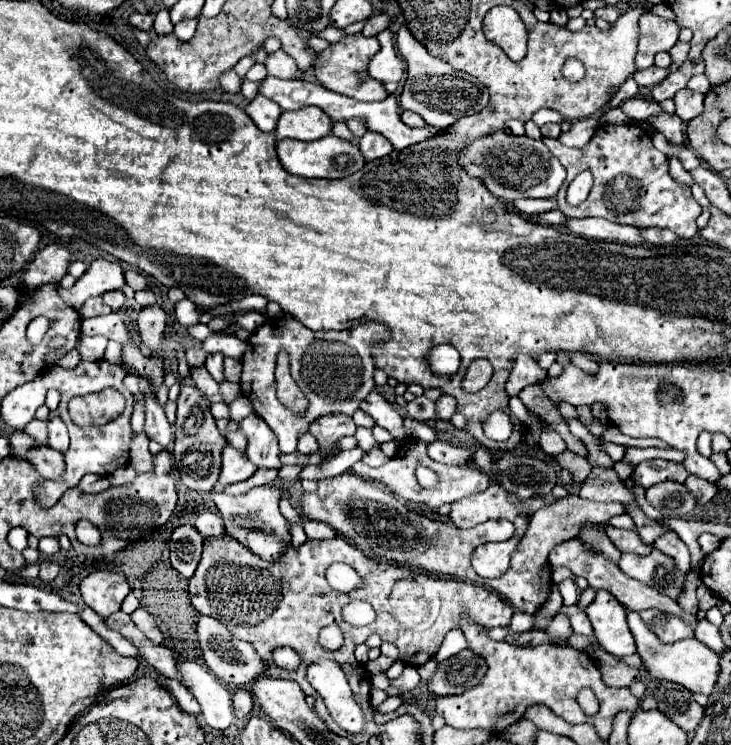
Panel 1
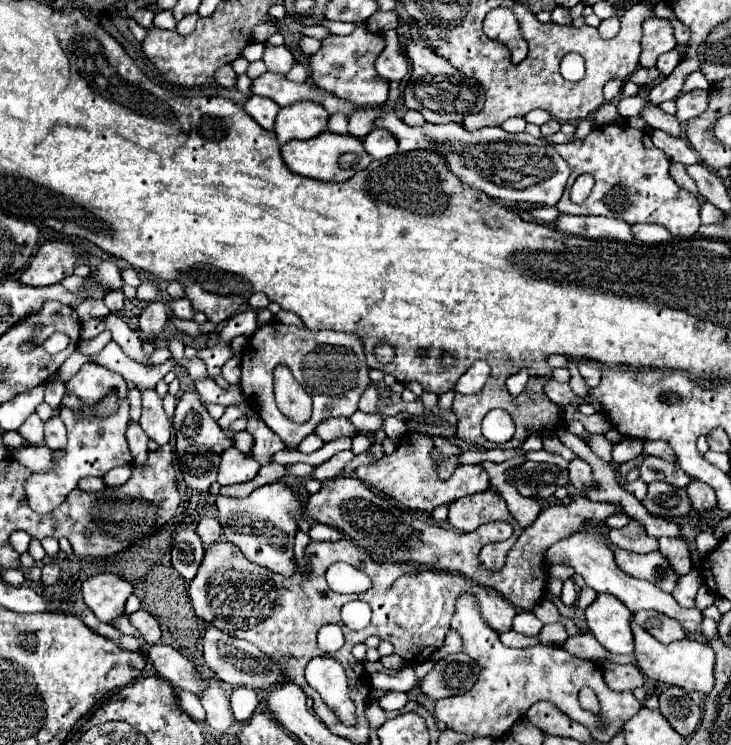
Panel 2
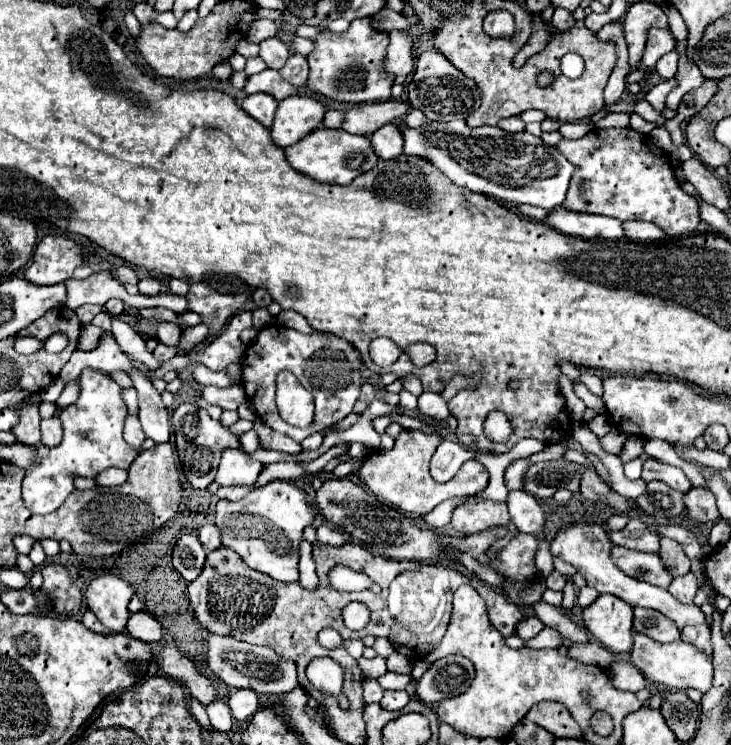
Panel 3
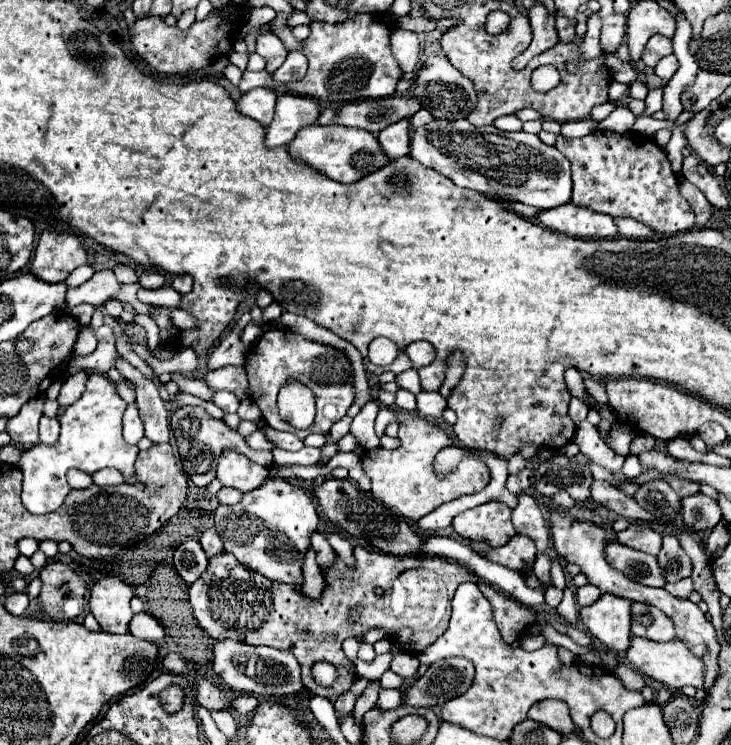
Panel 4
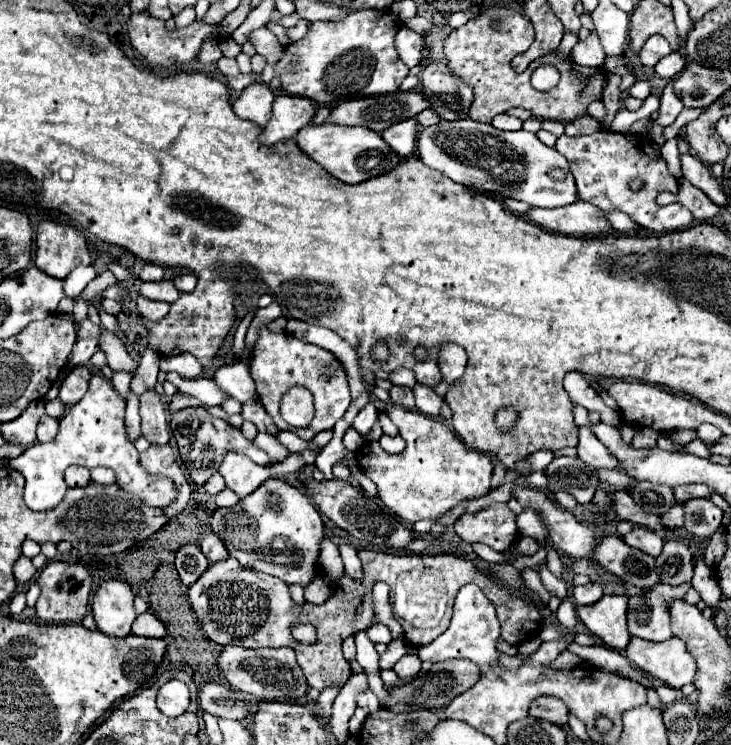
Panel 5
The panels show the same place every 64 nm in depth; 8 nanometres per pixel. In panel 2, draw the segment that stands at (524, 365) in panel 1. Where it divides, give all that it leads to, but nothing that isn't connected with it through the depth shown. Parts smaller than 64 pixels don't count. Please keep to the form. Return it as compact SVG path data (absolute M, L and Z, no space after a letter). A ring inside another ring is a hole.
M520 368L516 374L512 374L512 376L506 380L508 392L510 392L514 398L520 396L520 394L524 392L524 388L526 388L526 384L528 384L530 378L532 378L532 376L530 376L530 368Z

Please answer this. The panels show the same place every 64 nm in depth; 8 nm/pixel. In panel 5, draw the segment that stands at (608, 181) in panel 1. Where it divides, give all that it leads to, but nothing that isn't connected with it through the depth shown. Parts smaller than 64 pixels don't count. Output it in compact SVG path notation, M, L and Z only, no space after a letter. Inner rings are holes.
M602 128L590 136L570 138L562 134L556 140L556 148L570 162L570 172L574 174L576 188L578 188L578 200L590 202L598 206L602 212L612 212L612 210L624 212L636 224L656 234L678 232L678 230L688 228L694 222L692 212L680 202L658 206L656 196L660 192L678 194L678 180L668 172L666 160L660 156L656 146L648 142L648 138L636 136L632 140L626 134L618 134L618 132L610 132ZM634 178L644 182L640 190L630 188L630 180Z

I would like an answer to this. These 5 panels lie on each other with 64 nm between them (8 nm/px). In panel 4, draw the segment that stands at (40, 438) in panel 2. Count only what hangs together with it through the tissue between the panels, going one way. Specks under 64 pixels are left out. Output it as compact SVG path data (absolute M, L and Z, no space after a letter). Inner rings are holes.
M32 398L28 400L16 416L10 418L6 432L12 436L12 444L18 448L32 448L38 444L38 420L42 416L42 404L44 398Z

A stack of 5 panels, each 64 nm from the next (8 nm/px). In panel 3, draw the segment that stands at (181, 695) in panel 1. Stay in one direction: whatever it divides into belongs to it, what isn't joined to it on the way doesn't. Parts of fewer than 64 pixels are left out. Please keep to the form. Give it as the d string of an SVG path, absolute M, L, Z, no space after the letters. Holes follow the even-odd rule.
M190 698L188 708L190 708L190 714L196 718L196 722L198 722L200 726L210 728L210 724L208 724L208 716L206 716L206 708L204 708L196 698Z

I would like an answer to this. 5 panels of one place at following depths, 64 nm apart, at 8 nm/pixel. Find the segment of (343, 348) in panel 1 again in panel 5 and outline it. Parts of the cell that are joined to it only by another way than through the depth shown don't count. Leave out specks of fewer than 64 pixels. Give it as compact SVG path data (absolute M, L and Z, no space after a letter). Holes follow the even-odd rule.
M262 326L260 328L260 338L258 338L256 346L254 346L254 352L250 356L248 366L250 366L250 374L254 378L254 384L256 384L258 400L262 402L268 416L274 420L274 424L280 430L296 432L302 440L310 440L314 434L318 434L322 430L332 430L334 424L344 416L344 412L350 406L348 378L346 378L346 372L344 372L342 364L338 362L338 358L332 352L328 352L328 350L324 350L320 346L308 344L308 342L304 342L304 340L292 336L292 334L286 334L286 332L274 334L266 326ZM294 384L306 386L314 396L316 414L314 414L314 420L310 422L310 426L306 426L306 428L288 426L282 420L280 410L278 410L282 394L286 390L290 390L290 386L294 386Z

